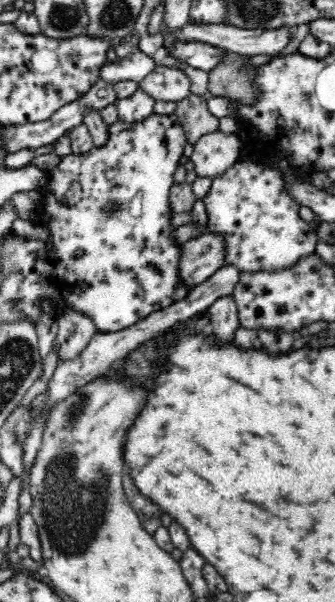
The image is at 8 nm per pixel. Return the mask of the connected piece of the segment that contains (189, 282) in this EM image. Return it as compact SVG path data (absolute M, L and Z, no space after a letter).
M220 234L199 236L181 246L179 277L185 287L193 288L213 276L225 264L226 238Z

